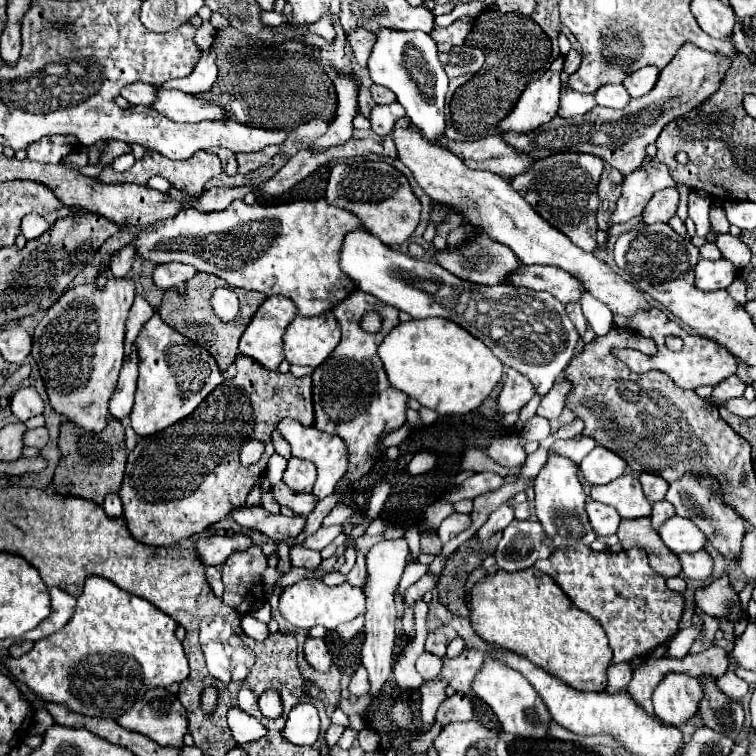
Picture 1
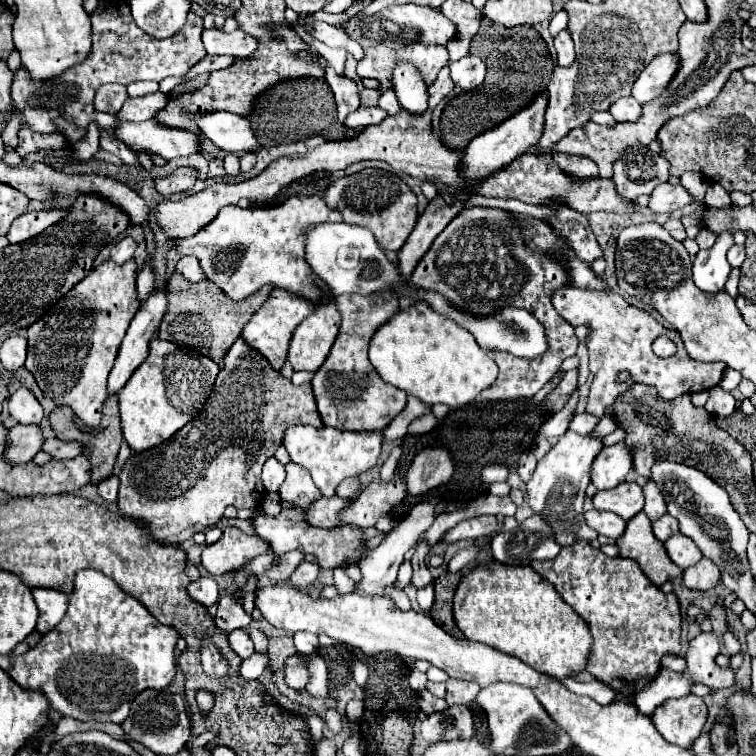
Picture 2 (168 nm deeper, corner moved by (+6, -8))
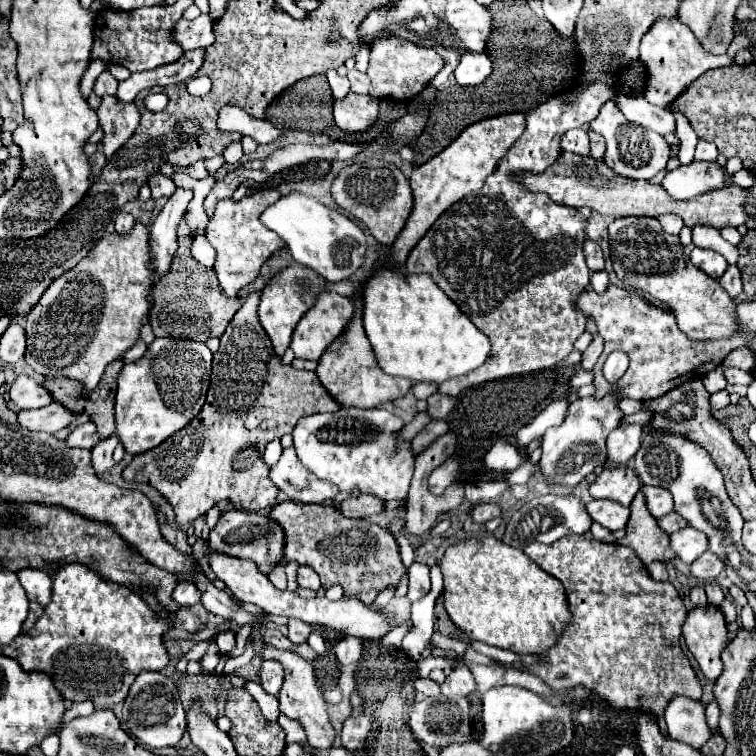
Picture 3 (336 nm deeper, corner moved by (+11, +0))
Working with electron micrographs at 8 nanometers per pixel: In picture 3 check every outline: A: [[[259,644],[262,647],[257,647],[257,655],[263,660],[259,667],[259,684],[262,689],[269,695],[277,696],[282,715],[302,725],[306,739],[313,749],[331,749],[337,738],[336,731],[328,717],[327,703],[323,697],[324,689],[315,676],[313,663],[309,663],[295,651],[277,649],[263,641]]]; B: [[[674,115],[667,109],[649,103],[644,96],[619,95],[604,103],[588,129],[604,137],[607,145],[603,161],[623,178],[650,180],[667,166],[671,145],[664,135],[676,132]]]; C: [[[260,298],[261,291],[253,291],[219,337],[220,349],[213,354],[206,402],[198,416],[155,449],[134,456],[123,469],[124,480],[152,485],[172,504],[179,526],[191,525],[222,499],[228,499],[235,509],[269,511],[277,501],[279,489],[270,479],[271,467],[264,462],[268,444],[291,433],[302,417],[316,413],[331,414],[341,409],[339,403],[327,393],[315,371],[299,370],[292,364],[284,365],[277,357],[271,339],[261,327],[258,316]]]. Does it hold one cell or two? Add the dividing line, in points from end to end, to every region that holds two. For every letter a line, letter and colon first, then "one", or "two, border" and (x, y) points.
A: two, border (263, 660), (274, 659), (283, 670), (283, 679), (277, 695)
B: two, border (615, 100), (615, 105), (629, 121), (658, 132), (663, 136)
C: one

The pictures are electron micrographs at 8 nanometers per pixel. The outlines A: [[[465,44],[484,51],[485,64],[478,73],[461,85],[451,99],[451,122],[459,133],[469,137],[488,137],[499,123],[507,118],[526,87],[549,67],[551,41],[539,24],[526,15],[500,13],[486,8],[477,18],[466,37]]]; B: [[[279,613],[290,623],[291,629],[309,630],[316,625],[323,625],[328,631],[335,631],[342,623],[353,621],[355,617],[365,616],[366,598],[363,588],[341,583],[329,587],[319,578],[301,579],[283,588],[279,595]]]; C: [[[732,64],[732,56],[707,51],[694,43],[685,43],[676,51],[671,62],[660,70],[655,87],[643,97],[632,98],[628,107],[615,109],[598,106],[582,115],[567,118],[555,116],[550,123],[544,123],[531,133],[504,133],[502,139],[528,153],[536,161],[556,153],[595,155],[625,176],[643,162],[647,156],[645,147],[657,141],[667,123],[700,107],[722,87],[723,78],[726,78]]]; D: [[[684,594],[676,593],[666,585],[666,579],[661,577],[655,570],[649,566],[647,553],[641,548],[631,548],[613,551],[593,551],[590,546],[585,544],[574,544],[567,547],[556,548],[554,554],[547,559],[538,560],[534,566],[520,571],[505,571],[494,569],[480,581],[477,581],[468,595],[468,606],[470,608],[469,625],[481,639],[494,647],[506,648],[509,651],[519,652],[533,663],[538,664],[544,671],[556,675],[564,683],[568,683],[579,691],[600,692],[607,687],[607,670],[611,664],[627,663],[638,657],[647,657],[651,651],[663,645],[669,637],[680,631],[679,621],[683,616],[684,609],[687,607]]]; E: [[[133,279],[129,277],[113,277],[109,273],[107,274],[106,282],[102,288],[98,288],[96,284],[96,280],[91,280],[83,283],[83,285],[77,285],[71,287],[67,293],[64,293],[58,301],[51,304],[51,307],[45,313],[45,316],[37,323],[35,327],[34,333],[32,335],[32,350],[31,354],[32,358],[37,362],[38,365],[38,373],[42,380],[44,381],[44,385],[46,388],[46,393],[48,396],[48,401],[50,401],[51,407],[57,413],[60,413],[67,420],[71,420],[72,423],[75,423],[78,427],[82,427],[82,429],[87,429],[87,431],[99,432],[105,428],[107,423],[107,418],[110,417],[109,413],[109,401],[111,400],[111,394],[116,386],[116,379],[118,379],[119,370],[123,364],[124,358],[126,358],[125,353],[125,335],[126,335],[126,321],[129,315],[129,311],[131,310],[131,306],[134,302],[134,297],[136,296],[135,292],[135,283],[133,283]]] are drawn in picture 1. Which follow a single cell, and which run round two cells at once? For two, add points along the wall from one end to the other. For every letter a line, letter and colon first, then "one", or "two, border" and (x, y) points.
A: one
B: one
C: one
D: two, border (533, 566), (545, 572), (574, 604), (588, 612), (599, 623), (611, 649), (612, 663)
E: one

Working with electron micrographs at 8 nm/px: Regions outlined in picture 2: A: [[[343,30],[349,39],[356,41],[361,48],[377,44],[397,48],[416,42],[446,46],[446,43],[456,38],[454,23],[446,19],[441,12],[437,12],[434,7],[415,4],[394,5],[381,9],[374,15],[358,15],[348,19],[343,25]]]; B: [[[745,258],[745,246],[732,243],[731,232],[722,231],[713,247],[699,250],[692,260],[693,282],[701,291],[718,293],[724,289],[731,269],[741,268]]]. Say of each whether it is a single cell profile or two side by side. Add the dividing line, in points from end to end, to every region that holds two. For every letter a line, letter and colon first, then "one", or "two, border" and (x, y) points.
A: one
B: two, border (731, 242), (726, 250), (725, 257), (732, 268)

